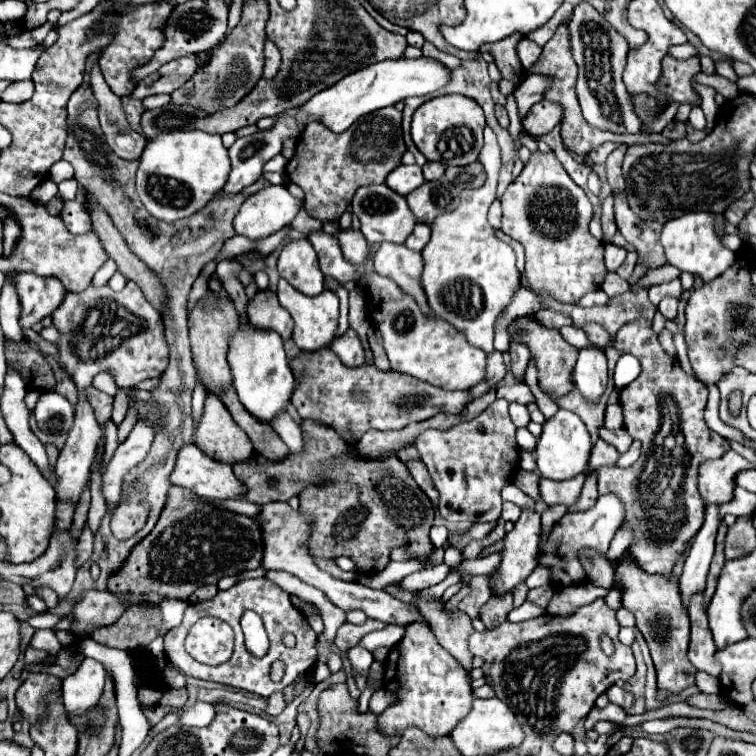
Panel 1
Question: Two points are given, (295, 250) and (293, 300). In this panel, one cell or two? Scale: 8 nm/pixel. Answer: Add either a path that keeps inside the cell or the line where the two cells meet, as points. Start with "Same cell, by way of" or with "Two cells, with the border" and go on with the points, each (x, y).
Two cells, with the border (281, 278), (288, 281), (300, 293), (310, 297), (320, 295), (325, 289)

